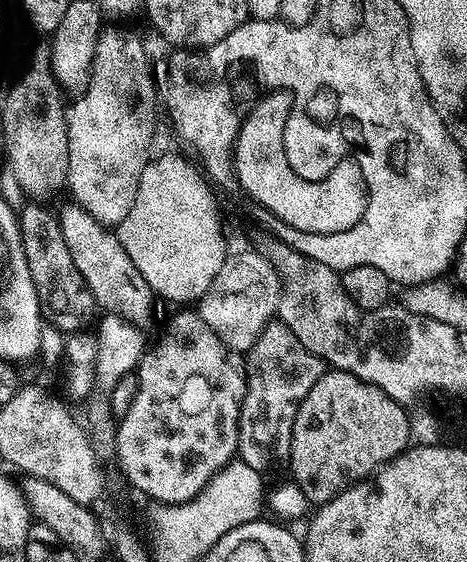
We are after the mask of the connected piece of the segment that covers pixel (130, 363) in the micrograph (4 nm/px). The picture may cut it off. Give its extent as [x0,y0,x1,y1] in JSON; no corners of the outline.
[83,314,147,453]

